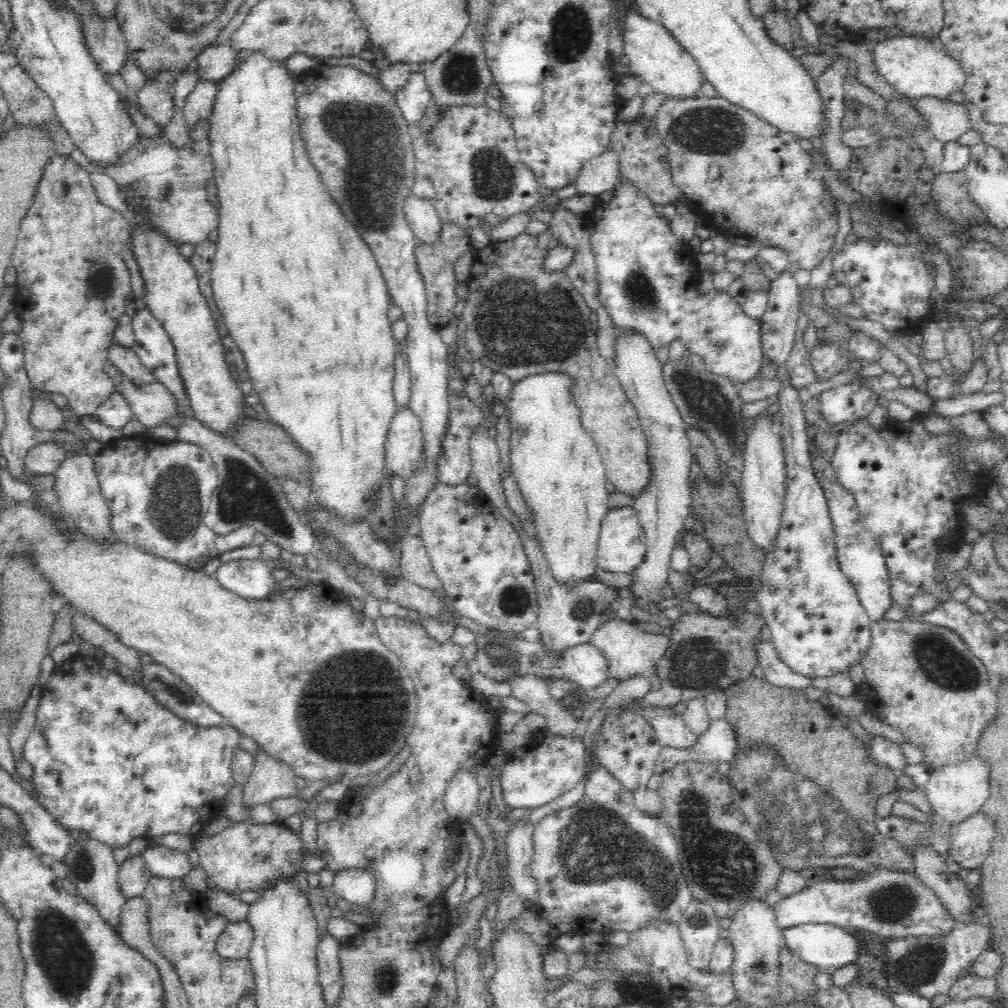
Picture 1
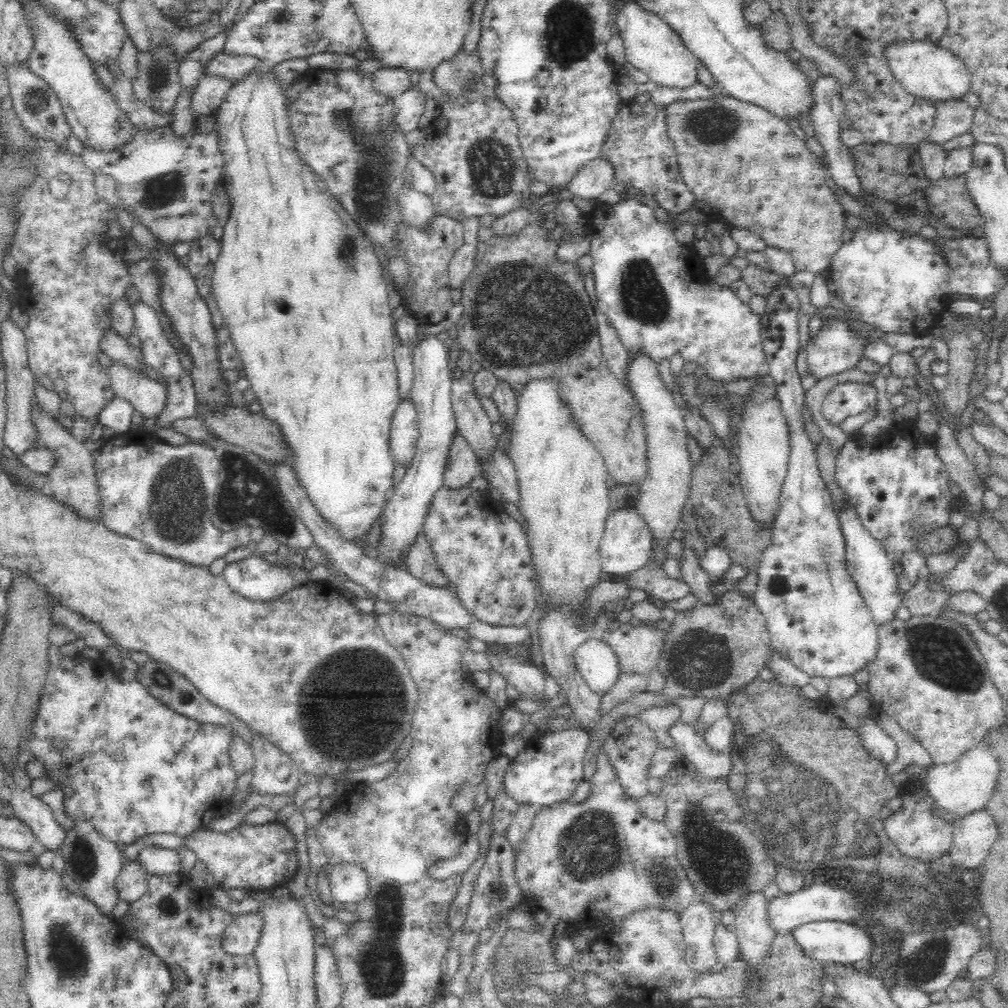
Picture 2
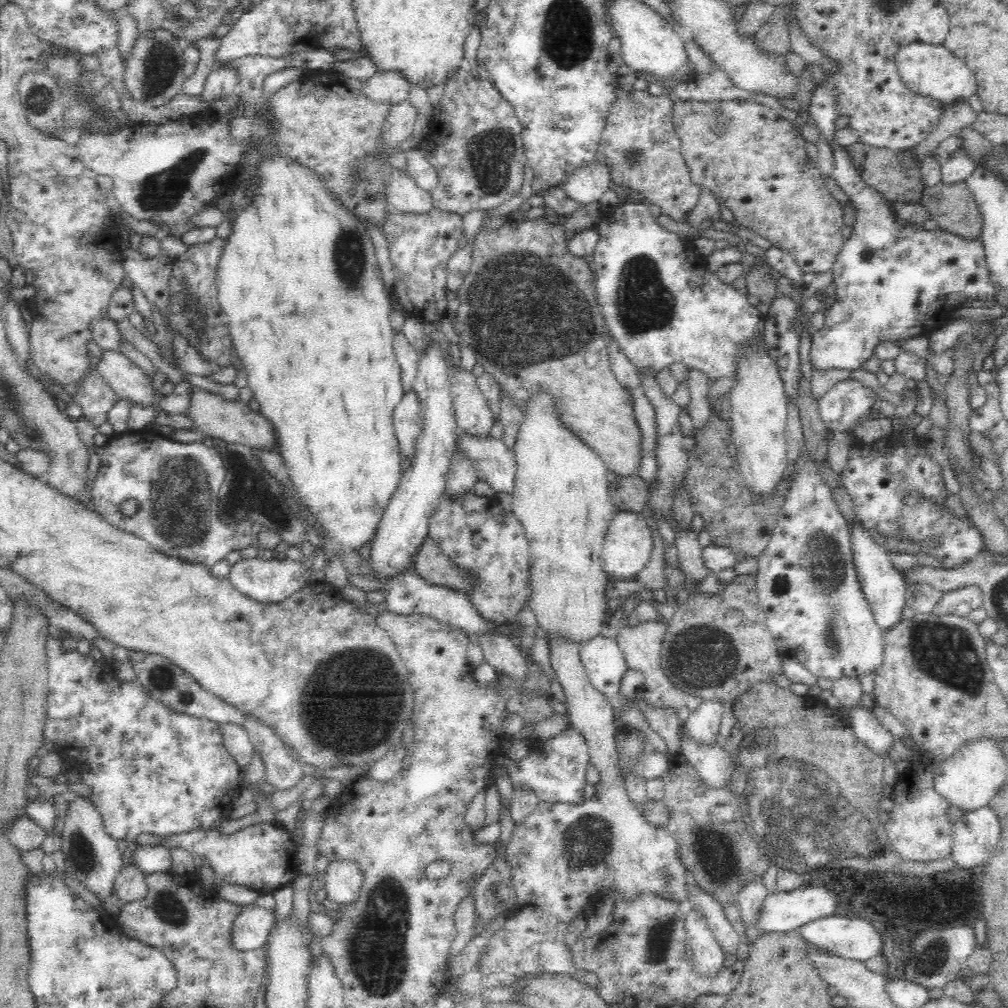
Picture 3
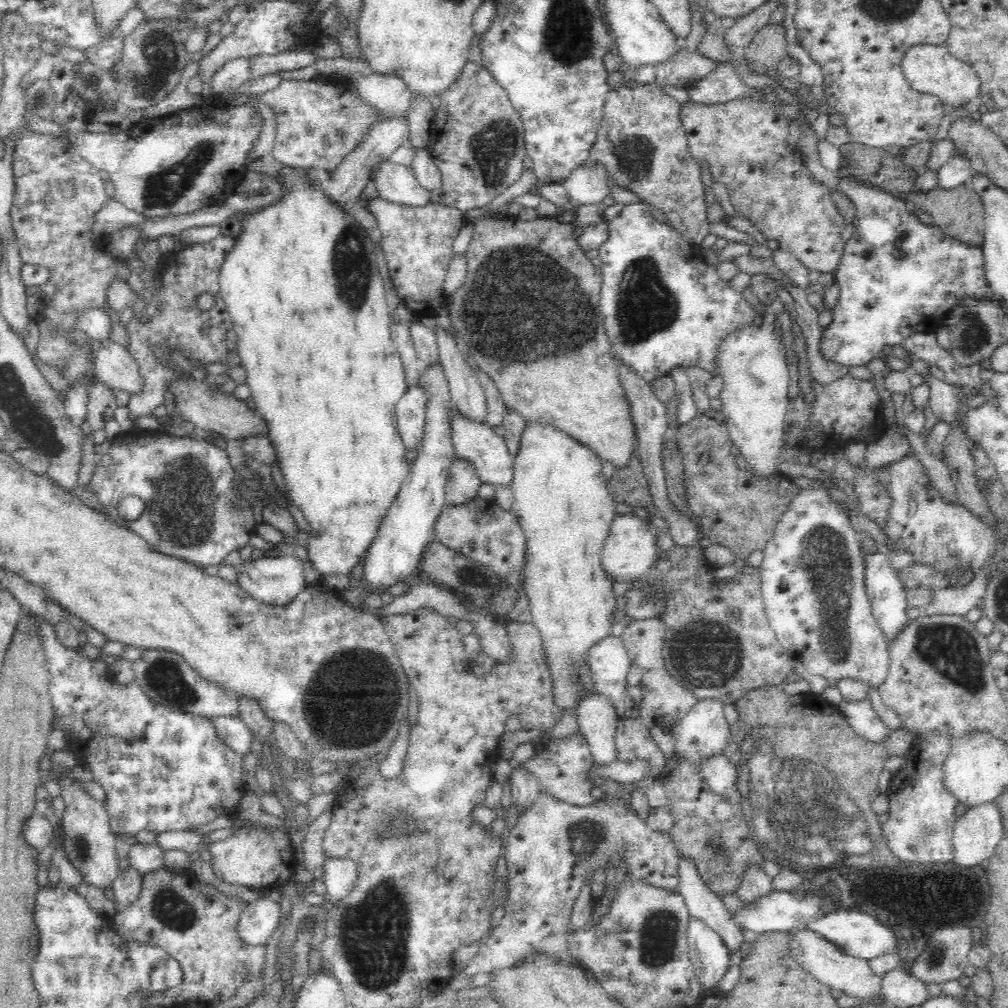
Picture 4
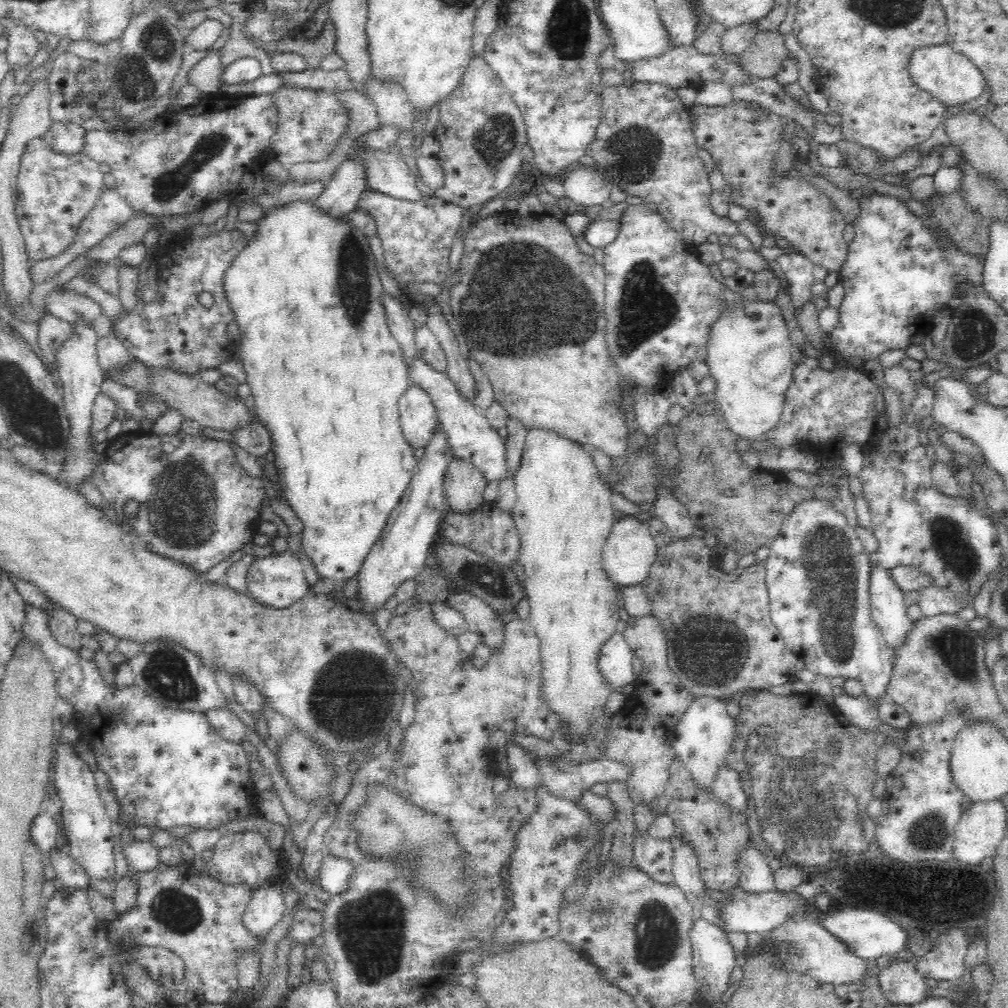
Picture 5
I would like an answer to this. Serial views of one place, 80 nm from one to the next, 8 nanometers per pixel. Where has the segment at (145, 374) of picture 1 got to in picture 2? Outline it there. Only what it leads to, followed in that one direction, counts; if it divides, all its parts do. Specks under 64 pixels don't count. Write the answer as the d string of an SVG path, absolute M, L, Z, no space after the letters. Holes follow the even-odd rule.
M110 326L104 328L101 332L99 348L106 353L108 358L132 365L132 367L136 367L136 369L142 373L142 352L139 349L132 347L127 342L127 339L122 337L114 327Z

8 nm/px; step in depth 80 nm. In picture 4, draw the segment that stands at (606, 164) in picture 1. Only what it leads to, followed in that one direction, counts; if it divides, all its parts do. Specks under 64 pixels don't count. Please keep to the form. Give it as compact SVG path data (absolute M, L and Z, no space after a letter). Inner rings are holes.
M599 163L582 164L559 182L567 190L569 201L576 206L602 203L612 187L606 170Z

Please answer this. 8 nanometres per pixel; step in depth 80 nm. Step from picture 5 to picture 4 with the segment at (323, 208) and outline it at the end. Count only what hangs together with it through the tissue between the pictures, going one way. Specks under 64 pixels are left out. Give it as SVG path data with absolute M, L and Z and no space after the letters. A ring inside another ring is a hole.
M406 118L402 120L382 120L372 123L357 145L350 149L350 152L331 172L331 179L324 185L324 196L336 206L346 206L358 200L362 190L366 188L372 168L382 159L392 156L392 153L409 138L409 125Z

